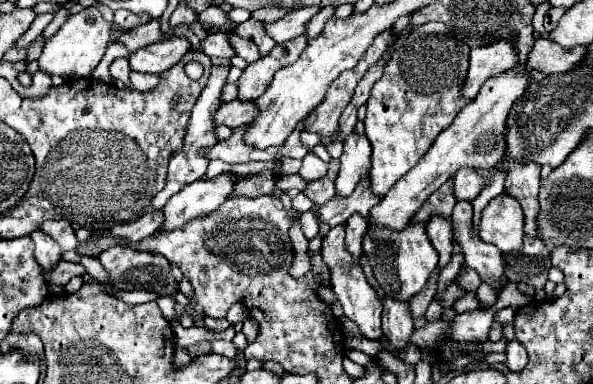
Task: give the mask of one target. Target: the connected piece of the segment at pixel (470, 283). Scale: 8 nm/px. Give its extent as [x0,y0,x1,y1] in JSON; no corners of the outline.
[459,269,481,291]

